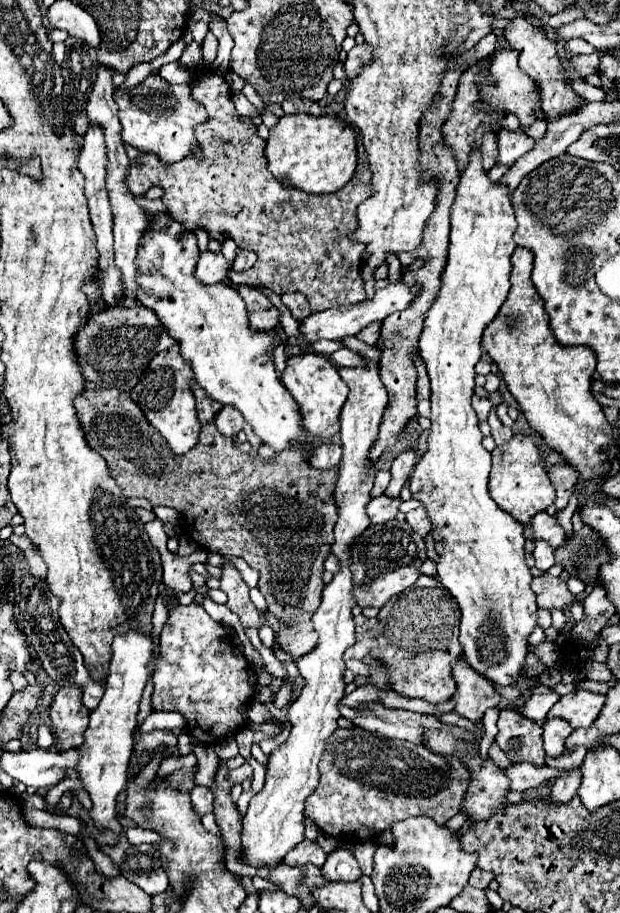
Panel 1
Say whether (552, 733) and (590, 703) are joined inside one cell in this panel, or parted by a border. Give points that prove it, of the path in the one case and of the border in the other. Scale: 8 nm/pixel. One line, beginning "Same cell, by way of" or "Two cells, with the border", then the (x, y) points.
Two cells, with the border (546, 719), (562, 718), (563, 720), (569, 722), (569, 724), (574, 729)

